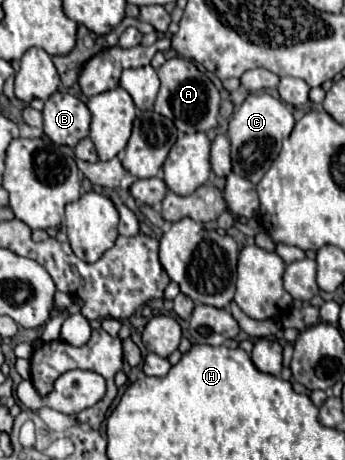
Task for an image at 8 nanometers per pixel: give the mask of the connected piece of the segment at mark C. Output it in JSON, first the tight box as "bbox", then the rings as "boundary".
{"bbox":[228,92,294,184],"boundary":[[[268,92],[250,94],[242,106],[232,114],[228,124],[228,138],[232,142],[232,172],[258,184],[276,160],[282,148],[282,140],[290,136],[294,128],[292,108]]]}

